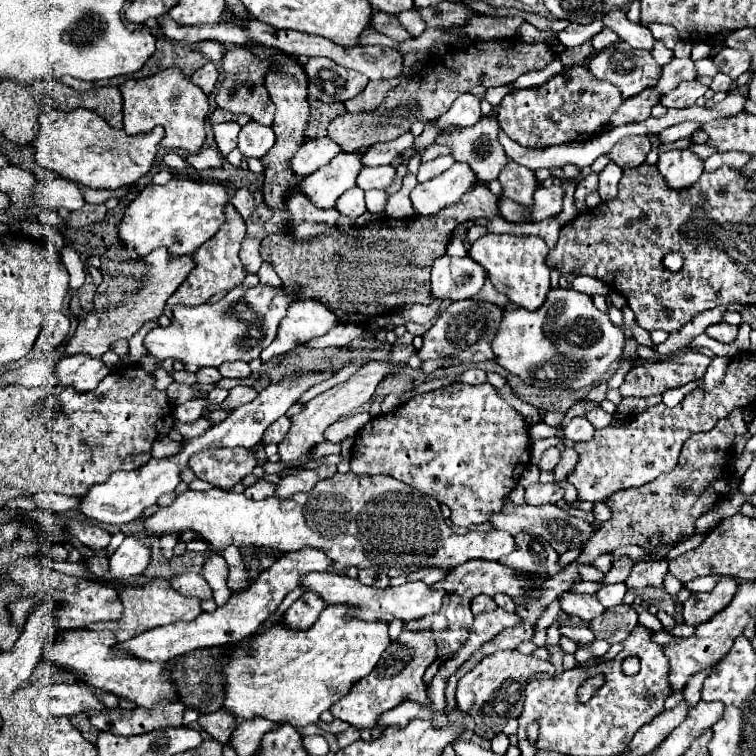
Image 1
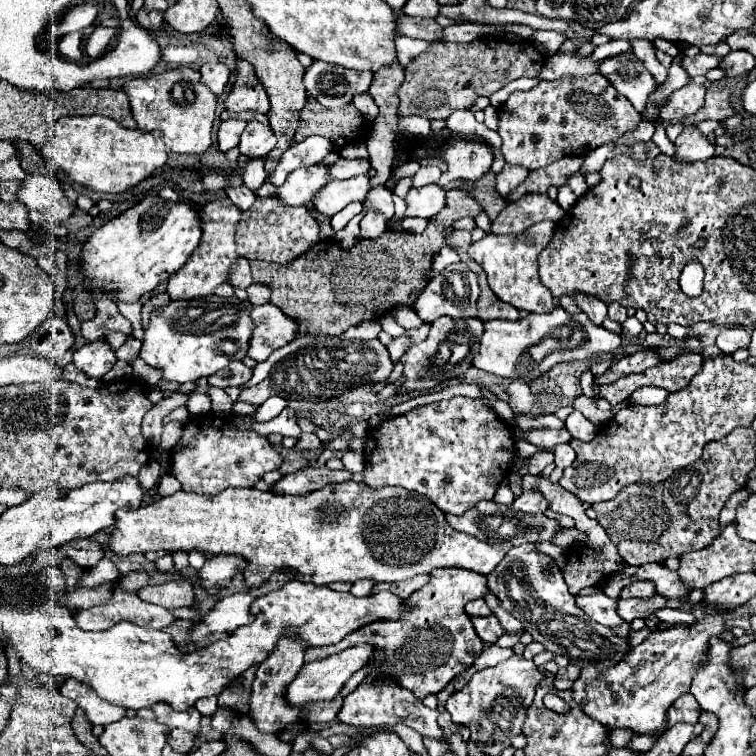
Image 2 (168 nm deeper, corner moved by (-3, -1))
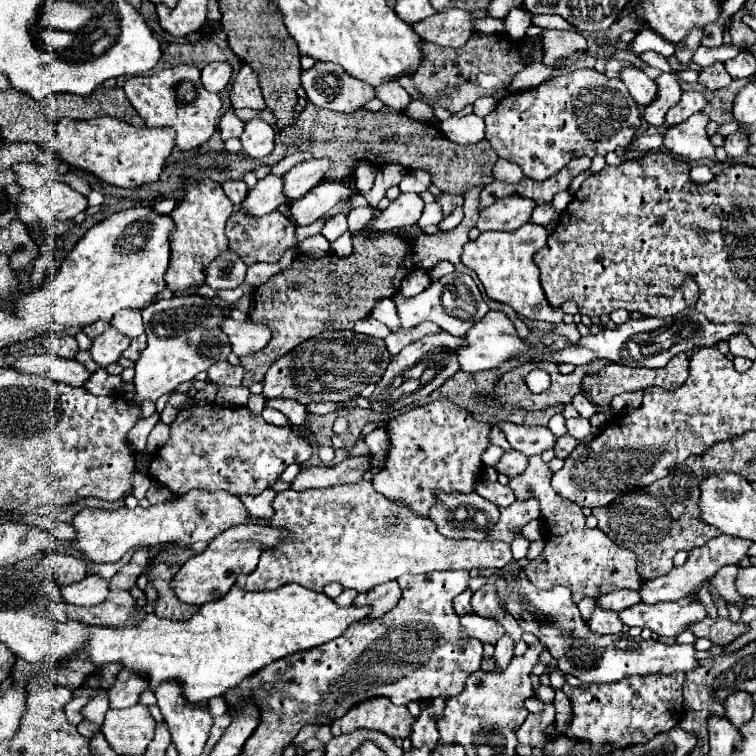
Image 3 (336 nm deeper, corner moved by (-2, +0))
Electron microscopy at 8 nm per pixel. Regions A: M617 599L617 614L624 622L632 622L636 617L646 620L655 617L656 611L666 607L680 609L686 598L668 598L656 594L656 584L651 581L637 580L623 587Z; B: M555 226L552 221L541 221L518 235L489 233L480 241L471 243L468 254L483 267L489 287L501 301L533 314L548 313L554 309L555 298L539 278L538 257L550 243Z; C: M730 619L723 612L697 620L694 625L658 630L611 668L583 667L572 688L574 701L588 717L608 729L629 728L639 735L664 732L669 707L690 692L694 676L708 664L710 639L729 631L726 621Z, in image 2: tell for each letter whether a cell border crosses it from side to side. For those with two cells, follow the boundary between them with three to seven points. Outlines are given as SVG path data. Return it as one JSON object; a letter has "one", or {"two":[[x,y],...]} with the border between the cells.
{"A":{"two":[[655,594],[647,597],[620,598]]},"B":"one","C":"one"}

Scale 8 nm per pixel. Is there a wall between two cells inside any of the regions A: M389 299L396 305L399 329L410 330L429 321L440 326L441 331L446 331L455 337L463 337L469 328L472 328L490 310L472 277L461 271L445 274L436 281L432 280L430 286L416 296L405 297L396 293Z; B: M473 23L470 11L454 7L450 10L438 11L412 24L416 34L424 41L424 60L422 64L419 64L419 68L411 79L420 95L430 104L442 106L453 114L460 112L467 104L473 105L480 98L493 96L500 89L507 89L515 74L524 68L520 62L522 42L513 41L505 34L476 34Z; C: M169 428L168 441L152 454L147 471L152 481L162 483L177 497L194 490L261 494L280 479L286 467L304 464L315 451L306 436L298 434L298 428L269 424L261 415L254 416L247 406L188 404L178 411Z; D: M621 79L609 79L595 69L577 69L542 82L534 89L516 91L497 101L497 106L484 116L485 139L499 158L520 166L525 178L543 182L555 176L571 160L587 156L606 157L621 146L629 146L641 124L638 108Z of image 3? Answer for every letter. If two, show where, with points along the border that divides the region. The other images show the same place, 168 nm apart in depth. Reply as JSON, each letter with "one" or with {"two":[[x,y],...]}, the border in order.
{"A":"one","B":{"two":[[476,34],[459,47],[440,45],[428,41],[424,42]]},"C":"one","D":"one"}

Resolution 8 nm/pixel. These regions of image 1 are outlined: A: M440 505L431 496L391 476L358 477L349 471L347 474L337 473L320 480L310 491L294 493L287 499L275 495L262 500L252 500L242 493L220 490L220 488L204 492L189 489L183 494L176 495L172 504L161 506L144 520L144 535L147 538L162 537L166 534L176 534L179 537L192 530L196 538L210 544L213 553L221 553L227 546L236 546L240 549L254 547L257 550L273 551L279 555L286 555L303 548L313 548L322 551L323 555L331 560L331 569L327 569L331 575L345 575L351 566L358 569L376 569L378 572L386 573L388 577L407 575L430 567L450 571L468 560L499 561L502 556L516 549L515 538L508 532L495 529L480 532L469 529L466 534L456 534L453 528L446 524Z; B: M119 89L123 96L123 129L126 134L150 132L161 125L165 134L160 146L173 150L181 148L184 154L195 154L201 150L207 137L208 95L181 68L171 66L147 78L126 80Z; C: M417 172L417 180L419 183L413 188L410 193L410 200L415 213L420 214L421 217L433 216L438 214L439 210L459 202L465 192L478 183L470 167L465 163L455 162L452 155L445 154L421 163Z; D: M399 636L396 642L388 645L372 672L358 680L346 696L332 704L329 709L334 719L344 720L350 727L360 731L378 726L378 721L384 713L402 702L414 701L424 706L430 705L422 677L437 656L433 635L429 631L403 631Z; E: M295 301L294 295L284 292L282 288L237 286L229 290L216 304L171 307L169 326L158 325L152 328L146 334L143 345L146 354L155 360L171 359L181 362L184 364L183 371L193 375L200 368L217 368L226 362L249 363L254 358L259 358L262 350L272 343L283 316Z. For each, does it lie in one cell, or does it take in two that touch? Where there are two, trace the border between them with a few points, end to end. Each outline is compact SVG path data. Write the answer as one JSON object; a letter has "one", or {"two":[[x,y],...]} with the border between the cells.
{"A":"one","B":"one","C":{"two":[[455,162],[433,178],[419,183]]},"D":"one","E":"one"}

